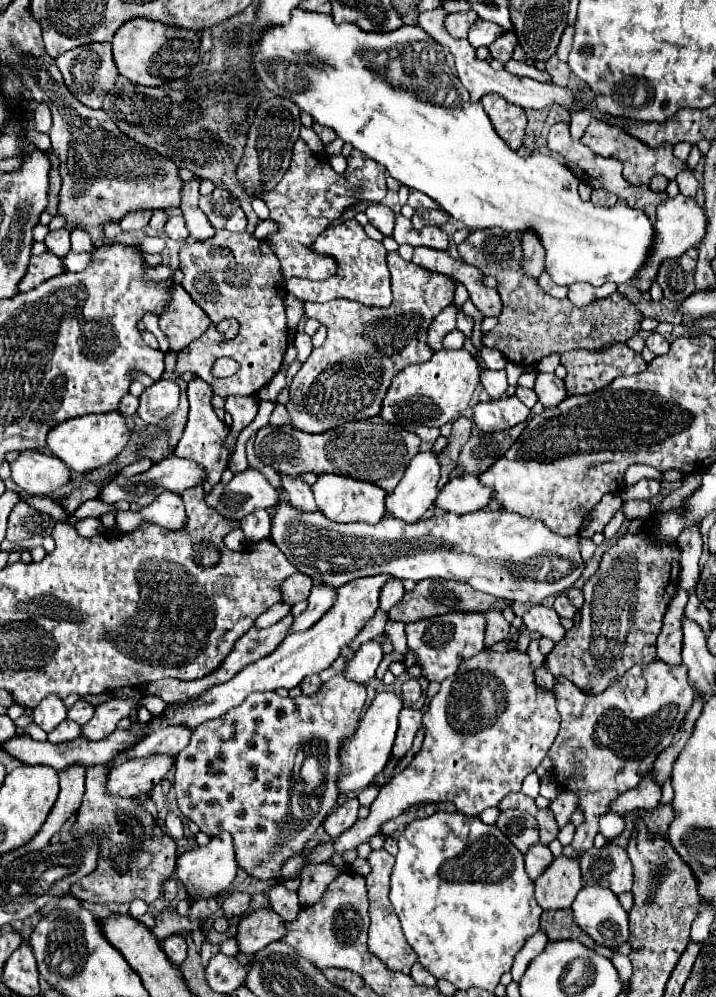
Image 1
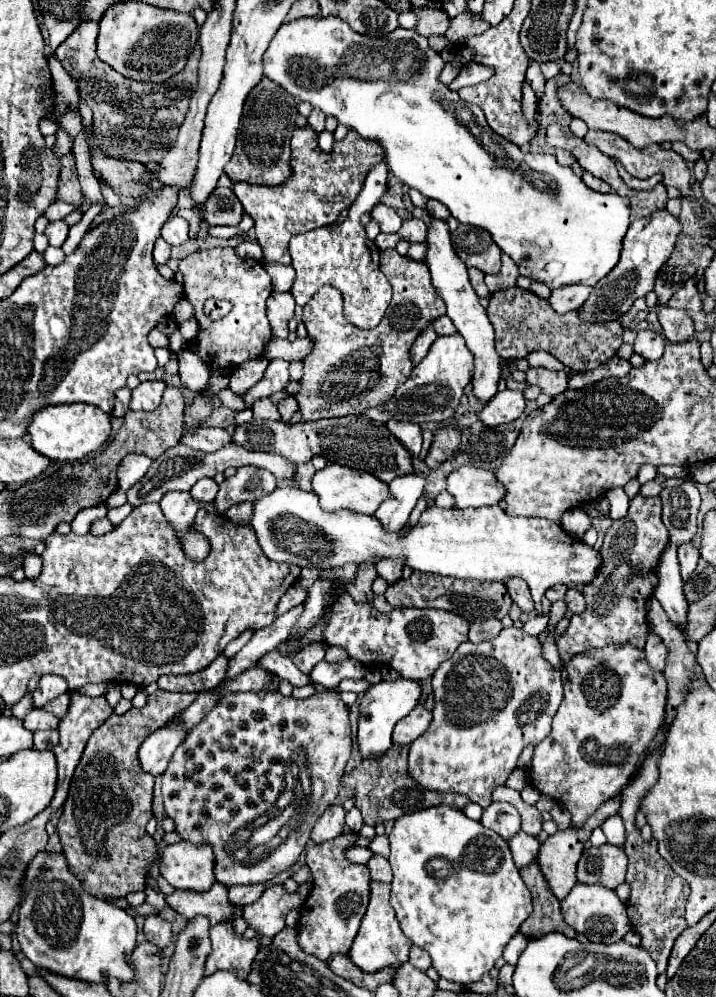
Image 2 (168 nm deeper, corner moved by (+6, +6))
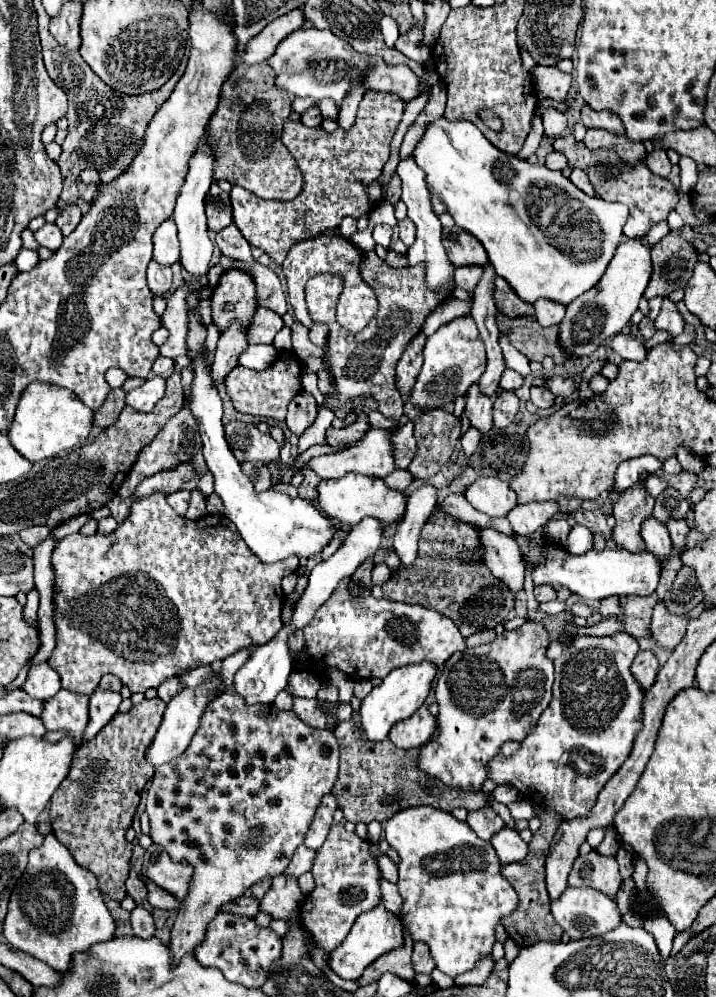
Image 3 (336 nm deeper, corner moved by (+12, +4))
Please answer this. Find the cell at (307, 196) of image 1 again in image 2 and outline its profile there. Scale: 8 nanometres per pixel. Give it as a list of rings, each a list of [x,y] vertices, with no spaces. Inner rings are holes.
[[[304,126],[294,130],[290,146],[292,180],[272,190],[268,186],[254,186],[246,182],[234,184],[234,194],[242,202],[244,212],[254,220],[264,260],[276,264],[288,264],[288,242],[292,236],[320,226],[330,226],[338,220],[340,212],[352,206],[370,170],[364,168],[366,158],[372,158],[372,164],[384,158],[384,150],[380,150],[376,142],[364,142],[364,138],[360,138],[354,130],[348,130],[344,140],[334,142],[332,152],[324,152],[318,146],[318,134],[310,126]]]

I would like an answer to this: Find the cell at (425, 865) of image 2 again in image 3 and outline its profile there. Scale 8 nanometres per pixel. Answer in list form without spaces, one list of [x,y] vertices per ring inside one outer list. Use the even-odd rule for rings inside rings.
[[[406,808],[406,812],[394,814],[384,824],[384,832],[390,848],[400,856],[396,886],[404,900],[398,914],[404,930],[414,942],[428,944],[436,968],[444,974],[454,978],[472,970],[478,960],[490,956],[496,944],[496,926],[518,908],[518,896],[500,872],[502,864],[494,846],[480,840],[466,822],[456,820],[450,812],[438,812],[436,808]]]

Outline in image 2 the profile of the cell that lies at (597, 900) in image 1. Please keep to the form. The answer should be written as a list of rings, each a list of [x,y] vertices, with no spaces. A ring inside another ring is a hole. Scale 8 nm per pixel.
[[[576,884],[562,900],[562,916],[568,926],[572,926],[592,942],[616,942],[624,938],[624,934],[632,928],[626,914],[626,904],[616,896],[614,890],[608,890],[600,884]]]

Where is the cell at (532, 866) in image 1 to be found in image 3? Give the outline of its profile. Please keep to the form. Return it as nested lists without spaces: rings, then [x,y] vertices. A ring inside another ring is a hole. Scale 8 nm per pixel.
[[[502,828],[492,844],[496,844],[496,852],[498,852],[498,858],[502,864],[512,864],[512,862],[520,862],[526,858],[528,854],[528,844],[518,836],[516,830],[512,828]]]

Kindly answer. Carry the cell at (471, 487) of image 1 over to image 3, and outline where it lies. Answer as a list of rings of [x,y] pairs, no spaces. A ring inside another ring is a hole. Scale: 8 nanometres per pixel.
[[[478,478],[468,484],[464,498],[478,510],[488,516],[506,516],[508,510],[516,506],[516,494],[510,486],[498,478]]]

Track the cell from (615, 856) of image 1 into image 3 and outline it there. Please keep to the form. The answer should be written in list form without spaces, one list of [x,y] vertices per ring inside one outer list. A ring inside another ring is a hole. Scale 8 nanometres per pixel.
[[[598,852],[578,856],[568,878],[568,886],[594,888],[598,892],[604,892],[610,898],[616,896],[620,884],[622,884],[622,878],[618,872],[616,858],[602,856]]]

